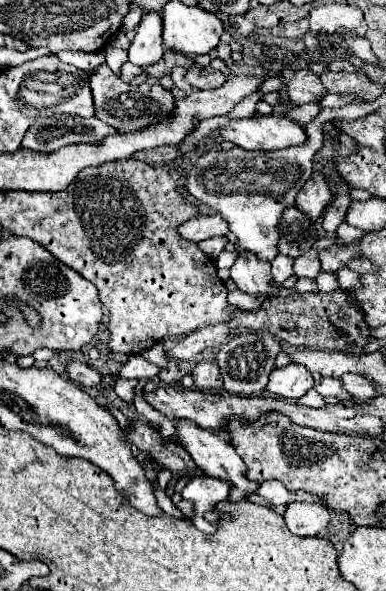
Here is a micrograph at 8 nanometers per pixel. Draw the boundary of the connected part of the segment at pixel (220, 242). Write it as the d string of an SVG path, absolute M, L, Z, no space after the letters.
M214 236L214 238L208 238L208 240L198 242L198 248L200 248L206 256L214 258L214 256L218 256L218 254L226 248L226 244L228 244L228 238L226 238L226 236Z

